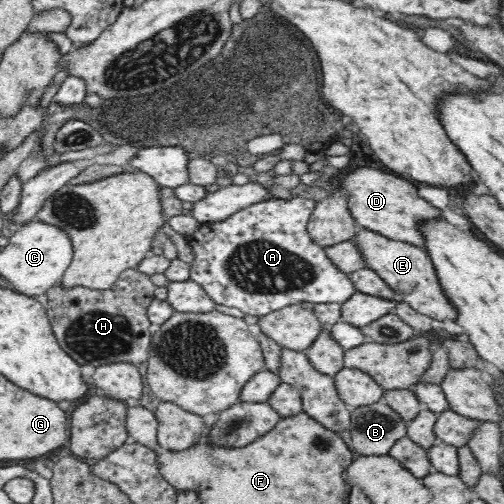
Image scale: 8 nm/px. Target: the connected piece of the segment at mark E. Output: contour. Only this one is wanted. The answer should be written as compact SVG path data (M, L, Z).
M372 230L362 231L352 236L363 260L390 288L398 295L399 300L408 303L420 314L429 316L438 322L450 320L454 322L457 317L455 306L450 310L450 302L446 302L446 294L438 286L438 276L426 252L414 246L413 243L400 242L397 239L389 239Z

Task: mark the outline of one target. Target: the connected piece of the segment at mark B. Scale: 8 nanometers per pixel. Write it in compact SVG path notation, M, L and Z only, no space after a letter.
M382 397L374 404L351 410L352 446L361 455L388 455L392 446L407 436L408 424Z

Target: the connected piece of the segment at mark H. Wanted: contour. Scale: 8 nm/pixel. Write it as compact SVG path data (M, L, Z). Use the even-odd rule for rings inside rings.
M137 268L124 270L117 281L109 289L90 289L82 285L74 288L63 288L61 281L46 290L47 315L51 329L58 344L66 354L70 355L78 364L90 364L94 368L104 363L130 362L140 366L148 360L151 348L150 319L147 308L154 296L157 286L152 283L150 275Z

